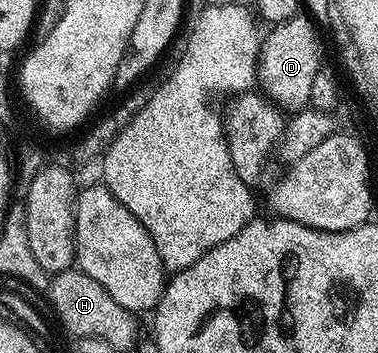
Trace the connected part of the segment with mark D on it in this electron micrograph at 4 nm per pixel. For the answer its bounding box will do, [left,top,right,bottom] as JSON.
[255,16,322,112]

